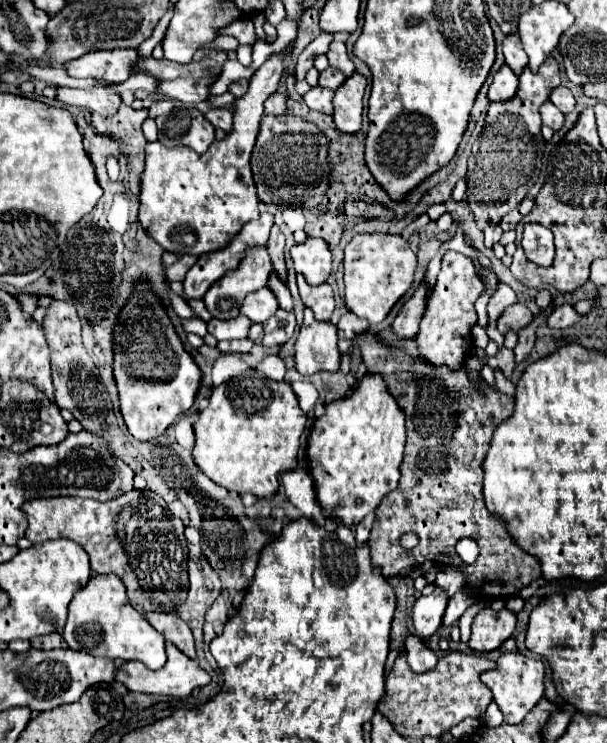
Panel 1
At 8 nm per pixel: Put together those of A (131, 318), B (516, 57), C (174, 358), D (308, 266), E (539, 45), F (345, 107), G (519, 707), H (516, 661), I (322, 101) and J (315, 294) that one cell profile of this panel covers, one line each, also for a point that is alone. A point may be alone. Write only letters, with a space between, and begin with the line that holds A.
A C
B
D
E
F
G H
I
J

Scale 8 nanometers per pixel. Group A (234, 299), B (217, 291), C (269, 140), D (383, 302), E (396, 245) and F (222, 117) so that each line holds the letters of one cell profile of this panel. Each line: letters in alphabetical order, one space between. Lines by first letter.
A B
C
D E
F

